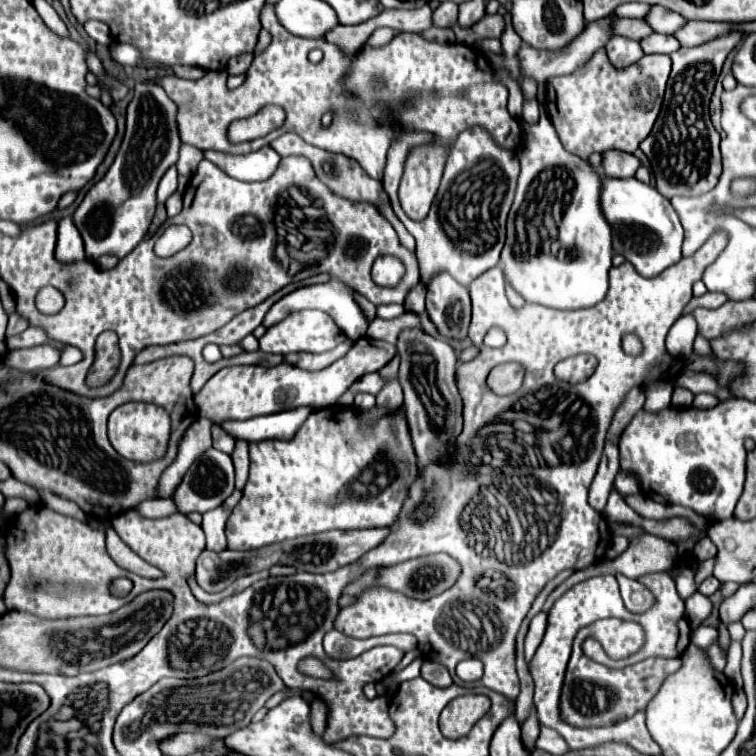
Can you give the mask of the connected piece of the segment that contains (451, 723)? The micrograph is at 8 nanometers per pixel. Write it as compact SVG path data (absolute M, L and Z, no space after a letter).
M466 694L454 698L440 714L440 729L446 738L458 739L466 736L476 720L480 720L490 708L490 700L478 694Z

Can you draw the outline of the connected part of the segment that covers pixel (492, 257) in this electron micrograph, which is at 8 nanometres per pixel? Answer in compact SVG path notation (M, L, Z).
M474 126L470 130L464 130L448 152L442 186L434 198L430 214L424 220L414 222L400 208L398 186L410 148L430 142L434 142L434 136L424 132L408 132L400 136L400 140L396 140L388 152L388 164L382 184L386 194L390 196L398 220L416 238L416 256L420 262L422 284L428 284L428 280L432 280L436 272L448 272L456 282L468 286L474 278L494 268L500 260L506 234L506 216L514 198L516 178L520 172L518 158L514 152L498 148L484 128Z

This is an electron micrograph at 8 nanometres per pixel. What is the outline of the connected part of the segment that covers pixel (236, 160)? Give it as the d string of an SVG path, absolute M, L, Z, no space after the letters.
M264 146L258 152L250 152L244 156L230 156L206 150L204 158L220 166L220 170L224 170L228 176L242 182L258 182L270 178L280 162L280 156L270 146Z

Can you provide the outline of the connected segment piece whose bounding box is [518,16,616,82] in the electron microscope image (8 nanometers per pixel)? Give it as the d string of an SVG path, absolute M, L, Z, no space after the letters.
M606 16L606 18L600 18L596 22L586 24L586 28L562 50L554 50L554 52L552 50L536 50L536 48L524 44L518 52L520 66L522 66L522 76L532 76L536 82L546 82L550 76L562 76L562 74L572 74L572 72L580 70L594 56L594 52L598 52L600 48L604 48L608 44L608 40L614 34L612 32L614 20L616 20L616 16Z

